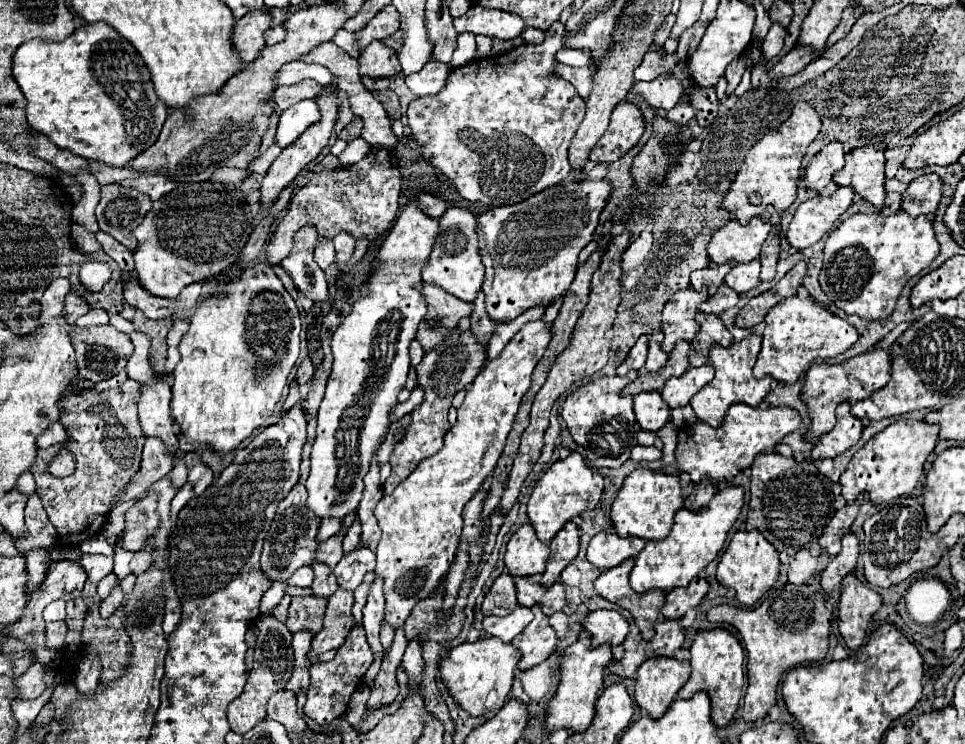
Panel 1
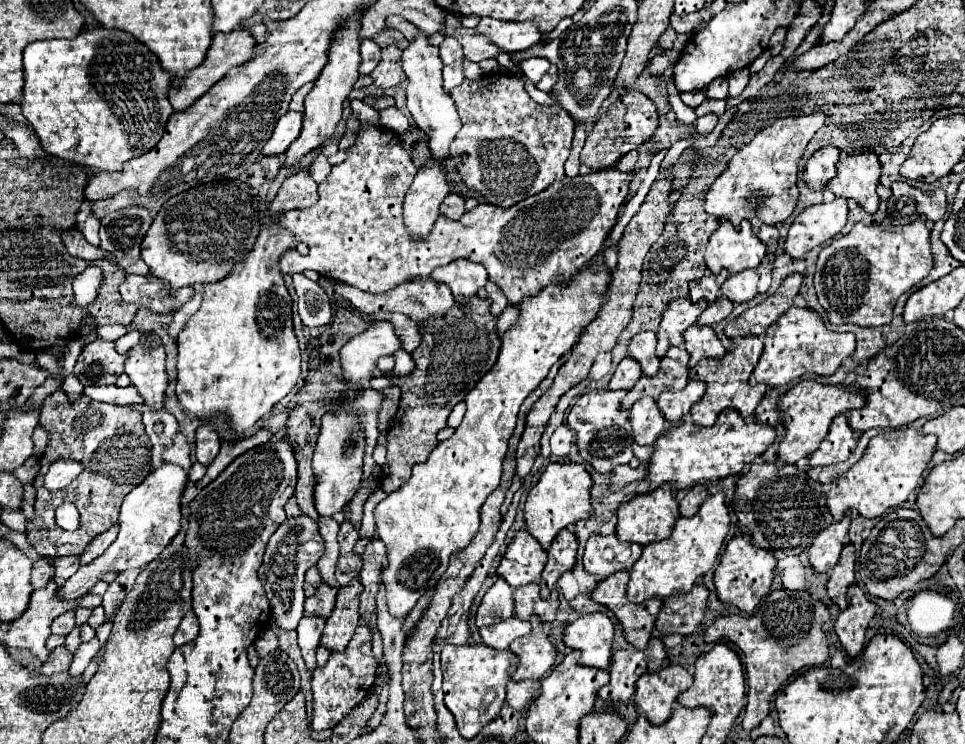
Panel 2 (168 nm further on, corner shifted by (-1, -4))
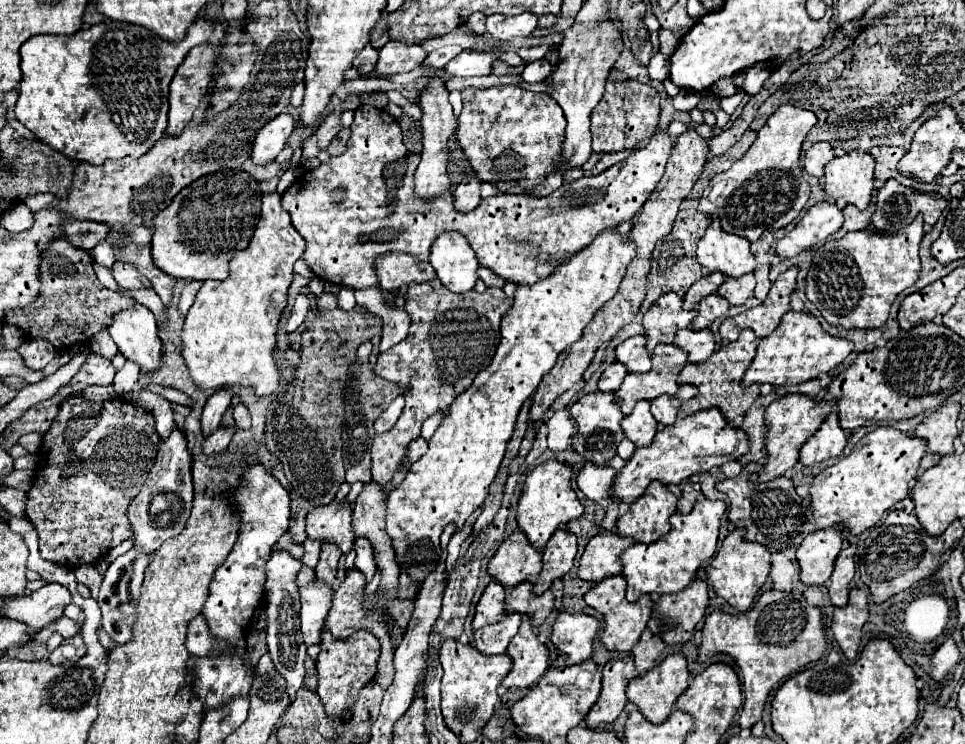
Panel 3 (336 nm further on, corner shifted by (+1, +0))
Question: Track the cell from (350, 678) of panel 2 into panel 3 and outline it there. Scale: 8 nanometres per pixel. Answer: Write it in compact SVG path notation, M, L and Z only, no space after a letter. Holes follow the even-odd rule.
M324 630L320 642L320 656L316 660L318 670L318 688L316 694L320 696L326 716L332 718L350 718L350 708L358 698L362 686L372 682L376 674L376 662L380 656L380 642L370 630L358 630L348 638L334 638L330 632Z

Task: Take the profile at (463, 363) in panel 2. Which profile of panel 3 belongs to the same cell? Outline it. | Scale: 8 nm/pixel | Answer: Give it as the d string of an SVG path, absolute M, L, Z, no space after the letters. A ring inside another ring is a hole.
M438 278L422 284L410 284L406 296L408 298L404 300L404 310L410 316L408 336L390 350L378 354L378 362L374 368L376 376L382 376L384 380L390 380L404 388L402 396L406 400L406 406L394 428L386 434L376 436L372 442L372 480L376 484L390 482L392 476L404 466L408 458L408 444L420 436L422 422L434 412L448 408L456 400L456 396L460 396L472 384L474 376L490 364L500 342L500 320L512 306L512 298L508 298L500 288L488 288L484 294L478 294L476 290L470 290L466 294L452 294Z

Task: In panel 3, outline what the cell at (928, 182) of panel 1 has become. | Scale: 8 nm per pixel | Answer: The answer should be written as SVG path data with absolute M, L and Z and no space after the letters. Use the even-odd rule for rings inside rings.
M890 178L876 196L876 212L872 214L872 226L894 234L906 228L918 214L924 216L924 222L934 226L946 208L946 198L934 194L920 194L912 188L898 184Z

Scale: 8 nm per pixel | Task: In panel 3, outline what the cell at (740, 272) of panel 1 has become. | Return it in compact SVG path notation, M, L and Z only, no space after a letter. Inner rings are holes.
M746 274L740 278L726 278L718 294L724 296L730 304L744 304L754 294L754 274Z

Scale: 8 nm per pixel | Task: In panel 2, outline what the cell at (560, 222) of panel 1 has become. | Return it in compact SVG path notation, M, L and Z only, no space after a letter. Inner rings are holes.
M360 126L358 138L346 150L346 154L346 160L342 164L336 164L328 178L318 186L316 204L304 210L288 210L280 216L278 222L290 228L300 242L308 244L306 256L300 256L298 252L284 254L280 270L282 274L314 270L324 278L344 282L370 294L388 292L390 288L416 276L426 278L434 268L444 266L454 258L467 258L482 264L488 270L488 280L500 286L510 304L520 304L524 296L534 296L548 284L562 284L570 280L578 268L584 268L592 262L612 232L620 216L620 208L630 198L630 184L634 180L634 172L620 172L618 168L590 172L588 176L564 178L560 182L554 182L542 194L518 202L518 206L500 208L492 204L480 204L474 210L466 212L460 220L450 220L440 214L430 234L414 242L404 226L402 202L408 186L412 184L412 174L416 174L416 166L410 154L402 148L398 134L384 126Z

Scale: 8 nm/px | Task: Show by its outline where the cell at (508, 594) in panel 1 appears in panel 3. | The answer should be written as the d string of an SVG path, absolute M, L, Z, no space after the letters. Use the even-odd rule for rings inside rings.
M490 582L488 588L484 590L478 606L476 606L472 628L478 630L478 628L482 628L486 624L500 622L500 618L506 616L506 612L504 612L504 598L506 598L504 586L498 584L498 582Z

